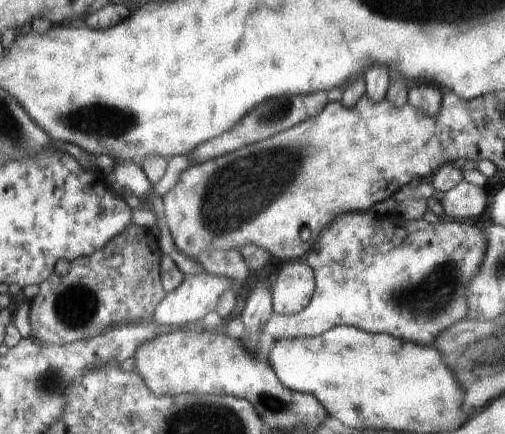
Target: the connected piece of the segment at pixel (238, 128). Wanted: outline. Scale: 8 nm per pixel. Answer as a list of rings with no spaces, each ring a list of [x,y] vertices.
[[[317,91],[316,93],[305,94],[305,96],[302,94],[289,94],[283,97],[272,98],[269,102],[265,102],[265,104],[261,104],[257,106],[257,108],[251,110],[251,112],[249,112],[249,114],[247,114],[239,124],[233,125],[229,132],[220,134],[219,137],[212,138],[209,141],[205,141],[199,147],[193,149],[191,152],[191,165],[195,163],[206,163],[208,160],[223,156],[227,153],[233,153],[237,149],[259,141],[264,141],[267,137],[272,137],[281,131],[291,129],[292,126],[299,125],[300,122],[316,117],[317,114],[325,108],[325,104],[327,104],[327,92],[325,91]]]

